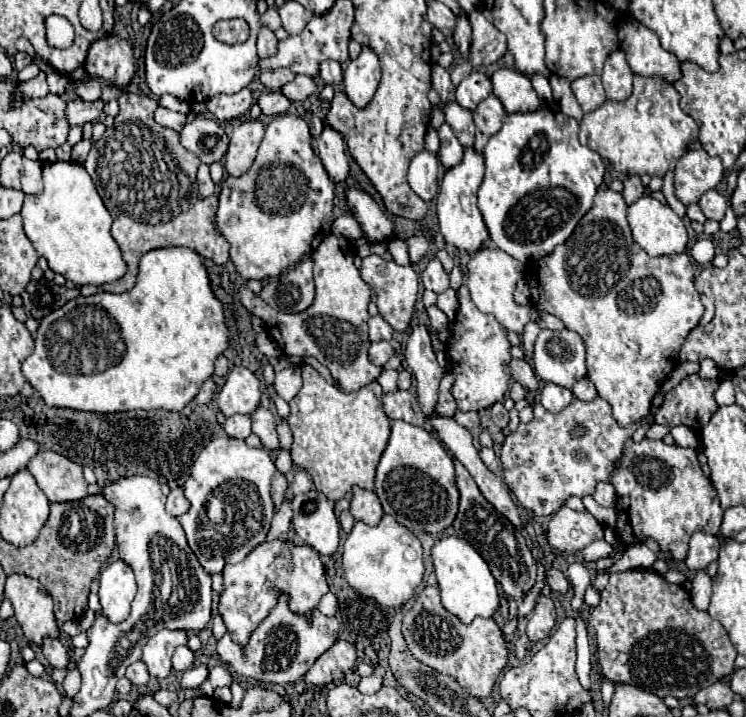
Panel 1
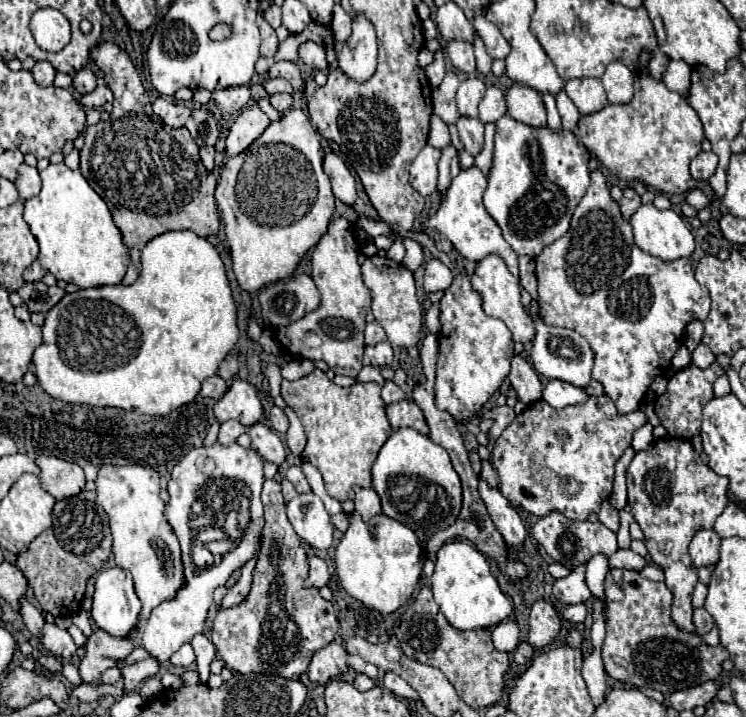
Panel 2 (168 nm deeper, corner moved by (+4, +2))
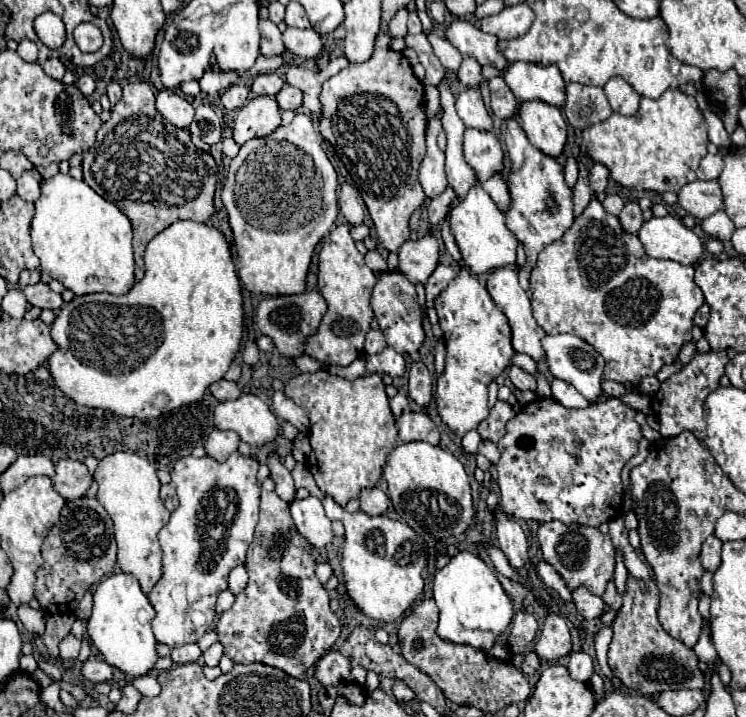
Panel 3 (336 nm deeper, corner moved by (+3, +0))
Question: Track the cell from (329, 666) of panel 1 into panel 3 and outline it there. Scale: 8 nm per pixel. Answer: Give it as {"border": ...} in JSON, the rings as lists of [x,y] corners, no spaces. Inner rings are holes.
{"border":[[[329,650],[325,652],[319,662],[315,664],[315,678],[323,684],[323,686],[337,686],[339,682],[347,680],[351,672],[349,666],[349,658],[345,658],[341,652],[337,650]]]}

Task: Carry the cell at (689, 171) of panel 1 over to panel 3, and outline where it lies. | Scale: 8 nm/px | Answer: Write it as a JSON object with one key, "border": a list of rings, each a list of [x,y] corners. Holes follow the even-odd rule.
{"border":[[[707,154],[697,170],[699,180],[715,180],[723,170],[723,158],[719,154]]]}

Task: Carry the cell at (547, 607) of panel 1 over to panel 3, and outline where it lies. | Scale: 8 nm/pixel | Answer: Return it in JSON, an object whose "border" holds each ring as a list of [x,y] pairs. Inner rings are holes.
{"border":[[[547,614],[543,628],[541,628],[541,636],[535,642],[533,650],[537,652],[539,658],[547,662],[553,662],[569,654],[571,652],[571,634],[569,634],[567,620],[559,614]]]}

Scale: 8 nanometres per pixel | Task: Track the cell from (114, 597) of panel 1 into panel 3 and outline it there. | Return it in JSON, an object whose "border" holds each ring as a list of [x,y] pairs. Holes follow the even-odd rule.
{"border":[[[119,572],[101,580],[93,590],[93,614],[87,622],[87,632],[107,664],[123,670],[129,676],[143,676],[153,670],[157,660],[157,642],[151,632],[153,616],[155,610],[141,592],[137,578],[133,574]]]}

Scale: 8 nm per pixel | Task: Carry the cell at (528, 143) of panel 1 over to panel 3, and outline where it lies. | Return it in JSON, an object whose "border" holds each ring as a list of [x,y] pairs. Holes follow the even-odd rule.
{"border":[[[509,118],[505,122],[503,142],[505,152],[509,156],[509,174],[507,174],[507,188],[511,194],[511,206],[505,212],[507,228],[513,232],[513,236],[523,244],[527,254],[527,264],[519,270],[519,284],[523,290],[529,290],[529,272],[537,262],[539,252],[549,246],[551,242],[557,242],[573,224],[573,188],[565,182],[563,176],[563,164],[559,164],[557,158],[543,154],[537,150],[525,136],[523,128],[515,118]]]}

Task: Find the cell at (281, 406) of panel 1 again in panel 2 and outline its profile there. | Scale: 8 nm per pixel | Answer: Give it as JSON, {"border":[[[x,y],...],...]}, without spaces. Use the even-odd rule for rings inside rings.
{"border":[[[284,408],[284,412],[286,412],[288,420],[290,420],[290,428],[288,428],[288,432],[286,432],[286,444],[288,444],[288,448],[290,448],[290,452],[292,452],[294,456],[300,456],[302,450],[304,450],[304,444],[306,444],[304,426],[300,424],[300,420],[298,420],[298,416],[294,414],[292,408]]]}

